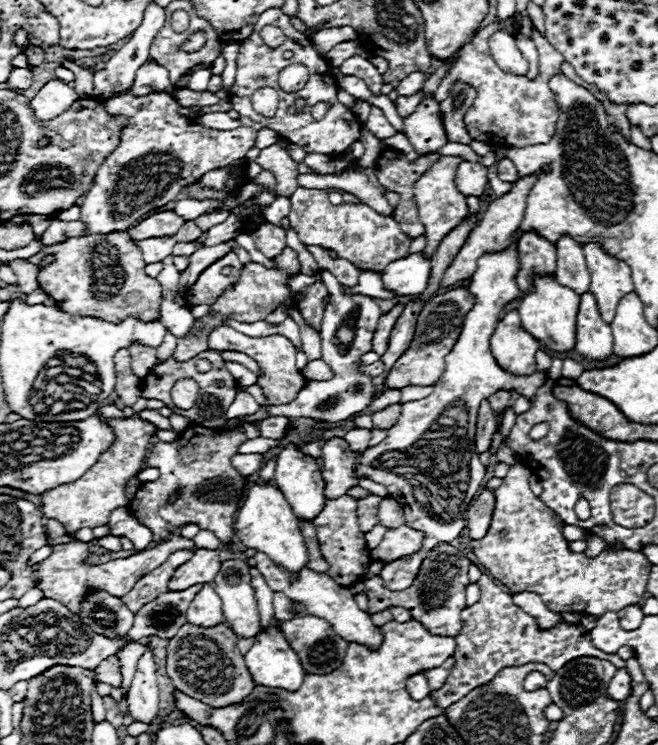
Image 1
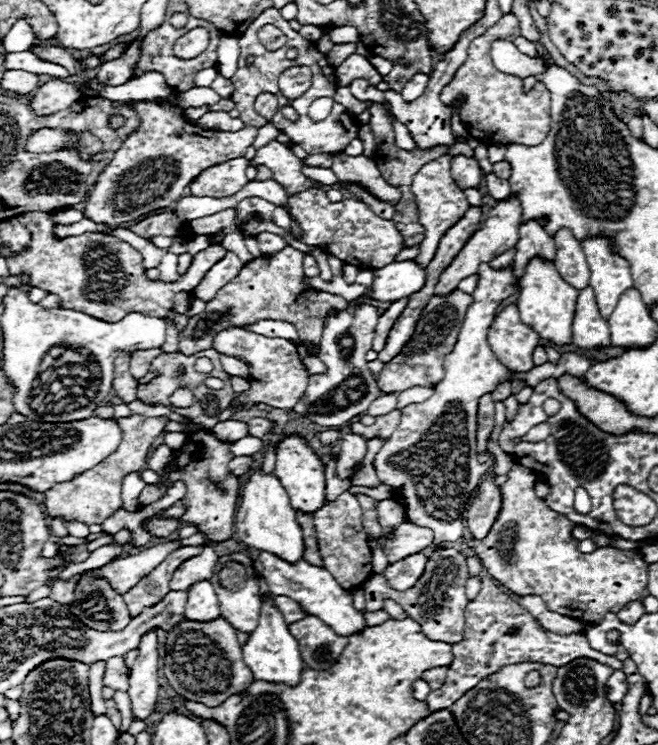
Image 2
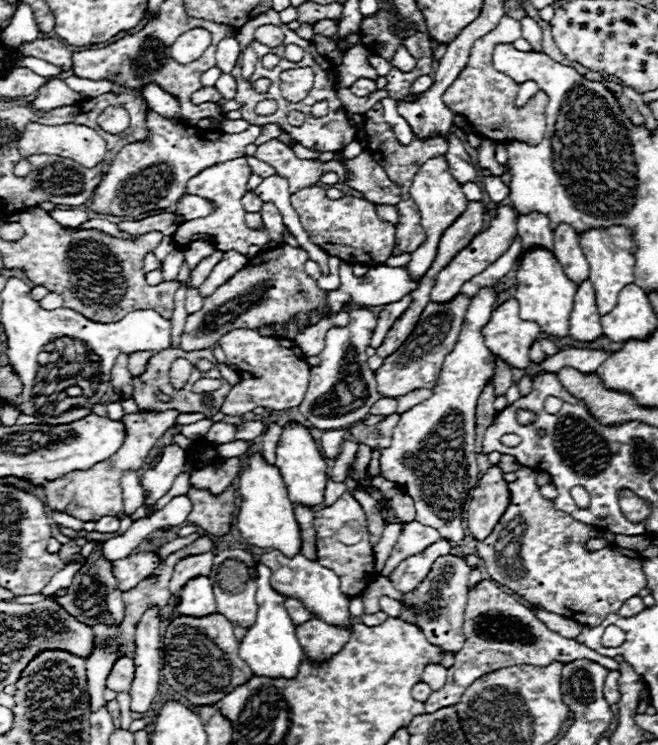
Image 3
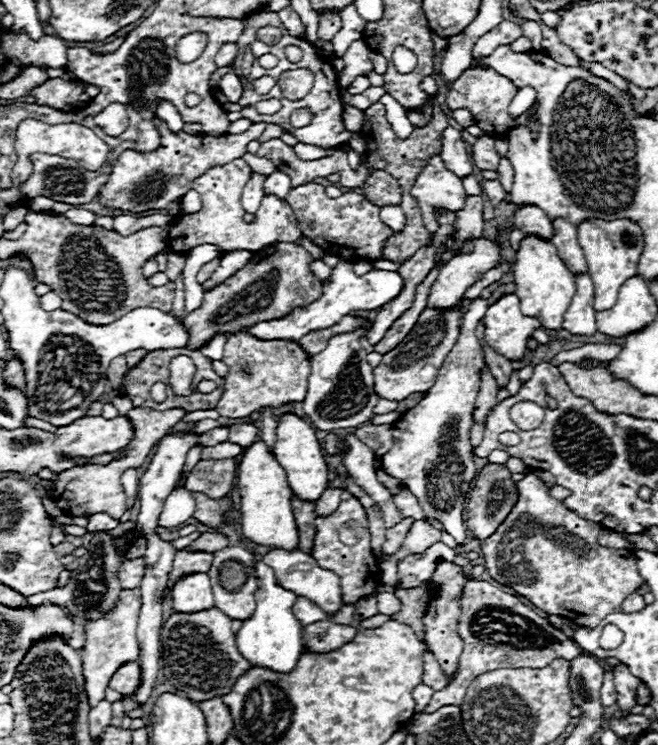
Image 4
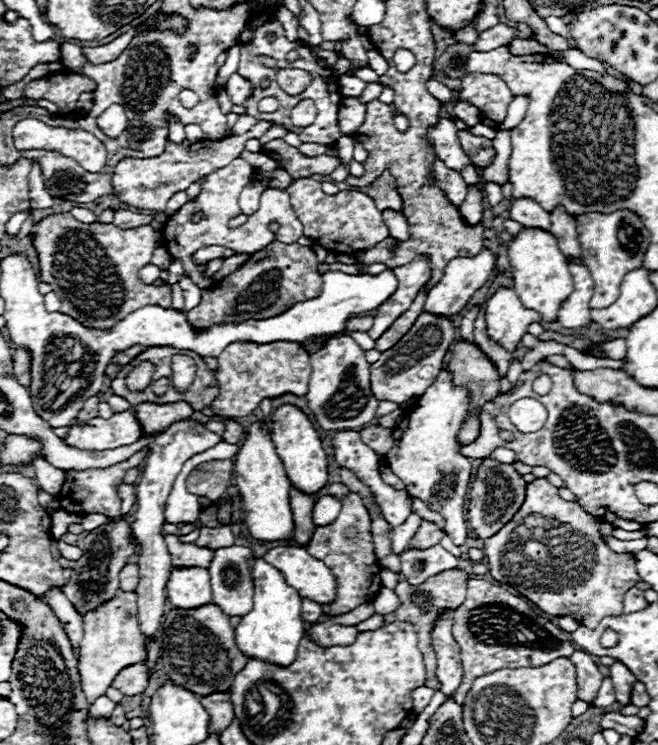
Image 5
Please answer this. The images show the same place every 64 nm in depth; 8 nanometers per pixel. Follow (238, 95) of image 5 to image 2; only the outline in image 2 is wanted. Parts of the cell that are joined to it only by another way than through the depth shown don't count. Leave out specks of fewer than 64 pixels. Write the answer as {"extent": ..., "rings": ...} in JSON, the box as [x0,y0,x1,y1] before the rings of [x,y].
{"extent":[210,76,234,98],"rings":[[[216,76],[214,78],[214,82],[210,84],[210,88],[214,90],[214,92],[218,92],[222,98],[230,98],[232,96],[232,92],[234,92],[234,86],[232,86],[232,80],[226,80],[224,76]]]}

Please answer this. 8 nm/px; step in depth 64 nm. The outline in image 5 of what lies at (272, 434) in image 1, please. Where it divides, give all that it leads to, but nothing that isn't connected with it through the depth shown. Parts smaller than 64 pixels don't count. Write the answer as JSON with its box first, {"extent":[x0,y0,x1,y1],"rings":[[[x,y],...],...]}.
{"extent":[224,420,246,444],"rings":[[[228,420],[228,422],[226,422],[226,432],[224,432],[224,440],[226,440],[226,442],[238,444],[244,436],[246,436],[246,430],[244,430],[240,424],[236,424],[234,420]]]}

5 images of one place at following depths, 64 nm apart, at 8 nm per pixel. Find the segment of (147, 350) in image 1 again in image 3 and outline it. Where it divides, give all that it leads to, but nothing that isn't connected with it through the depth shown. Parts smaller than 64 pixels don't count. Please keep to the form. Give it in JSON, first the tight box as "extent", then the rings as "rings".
{"extent":[128,352,154,376],"rings":[[[132,352],[130,360],[128,360],[128,370],[132,376],[140,376],[146,370],[148,360],[152,358],[154,352]]]}

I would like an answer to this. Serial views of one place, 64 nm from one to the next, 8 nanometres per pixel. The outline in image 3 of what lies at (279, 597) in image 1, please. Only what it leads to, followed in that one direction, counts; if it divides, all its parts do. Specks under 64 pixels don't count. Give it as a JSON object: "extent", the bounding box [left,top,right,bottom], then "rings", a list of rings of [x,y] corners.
{"extent":[284,598,312,624],"rings":[[[288,598],[288,600],[284,602],[284,606],[286,606],[286,610],[288,610],[290,618],[294,620],[294,624],[302,624],[302,620],[310,620],[310,616],[312,616],[312,612],[310,612],[310,610],[306,610],[306,608],[302,606],[302,602],[300,602],[300,600]]]}

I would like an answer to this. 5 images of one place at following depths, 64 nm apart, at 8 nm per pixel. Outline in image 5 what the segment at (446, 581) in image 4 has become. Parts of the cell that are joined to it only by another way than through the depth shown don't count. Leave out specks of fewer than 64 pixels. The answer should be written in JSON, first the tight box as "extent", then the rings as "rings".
{"extent":[430,610,462,694],"rings":[[[446,610],[430,632],[432,648],[438,658],[438,680],[442,682],[442,692],[452,694],[462,680],[462,664],[460,664],[460,646],[452,636],[454,626],[454,610]]]}

